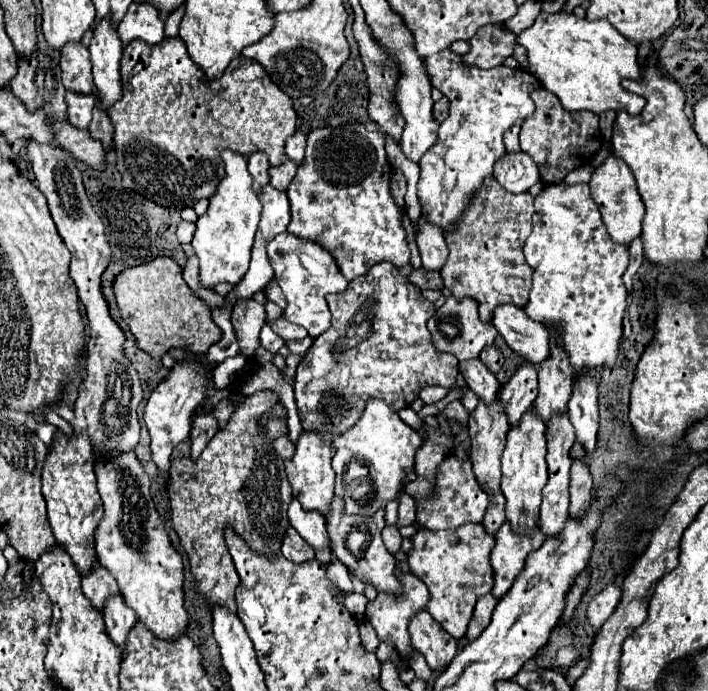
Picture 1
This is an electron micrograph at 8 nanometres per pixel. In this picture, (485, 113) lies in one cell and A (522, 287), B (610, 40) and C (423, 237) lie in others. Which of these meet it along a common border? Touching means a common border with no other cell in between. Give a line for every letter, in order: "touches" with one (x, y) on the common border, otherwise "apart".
A: touches (467, 205)
B: touches (534, 76)
C: touches (433, 224)

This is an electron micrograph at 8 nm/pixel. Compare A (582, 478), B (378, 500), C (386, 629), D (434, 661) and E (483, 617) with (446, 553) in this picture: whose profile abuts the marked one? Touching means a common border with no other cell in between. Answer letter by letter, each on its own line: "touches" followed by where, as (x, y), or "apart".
A: apart
B: apart
C: touches (425, 586)
D: touches (440, 625)
E: touches (473, 612)

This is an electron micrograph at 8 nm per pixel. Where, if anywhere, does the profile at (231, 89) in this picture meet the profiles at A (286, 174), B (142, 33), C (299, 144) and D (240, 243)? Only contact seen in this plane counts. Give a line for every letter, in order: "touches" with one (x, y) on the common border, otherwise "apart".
A: touches (278, 165)
B: touches (144, 41)
C: touches (286, 140)
D: touches (224, 166)

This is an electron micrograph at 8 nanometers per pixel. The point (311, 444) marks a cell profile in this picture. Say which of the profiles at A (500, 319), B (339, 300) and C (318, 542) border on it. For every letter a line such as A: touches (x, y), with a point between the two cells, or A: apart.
A: apart
B: touches (318, 432)
C: touches (308, 510)

